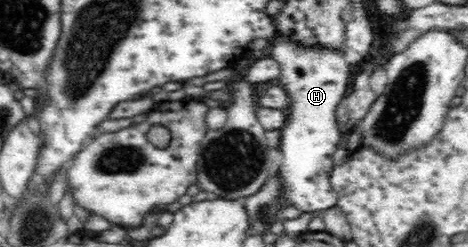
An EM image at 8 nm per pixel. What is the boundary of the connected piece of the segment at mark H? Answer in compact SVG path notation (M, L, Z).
M281 40L275 42L271 56L279 65L281 65L281 76L279 76L279 84L288 92L291 97L288 106L288 121L281 129L280 151L283 155L283 162L278 170L280 181L283 182L285 190L287 190L287 206L295 206L301 212L317 212L332 208L337 204L337 193L333 190L329 176L335 164L331 162L333 152L337 150L339 142L341 142L341 134L339 128L335 124L335 108L339 106L341 98L347 92L349 80L351 80L351 72L349 72L349 64L345 62L341 52L331 52L331 50L303 50L299 48L297 43Z

